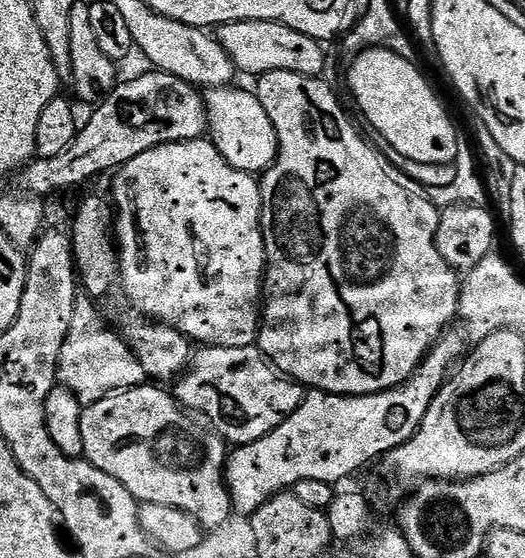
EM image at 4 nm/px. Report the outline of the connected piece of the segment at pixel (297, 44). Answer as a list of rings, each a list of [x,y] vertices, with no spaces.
[[[252,20],[251,22],[233,22],[217,27],[216,37],[224,52],[234,62],[235,71],[253,76],[268,72],[296,72],[309,78],[319,77],[325,71],[328,55],[322,51],[323,43],[312,36],[304,36],[279,22]]]

